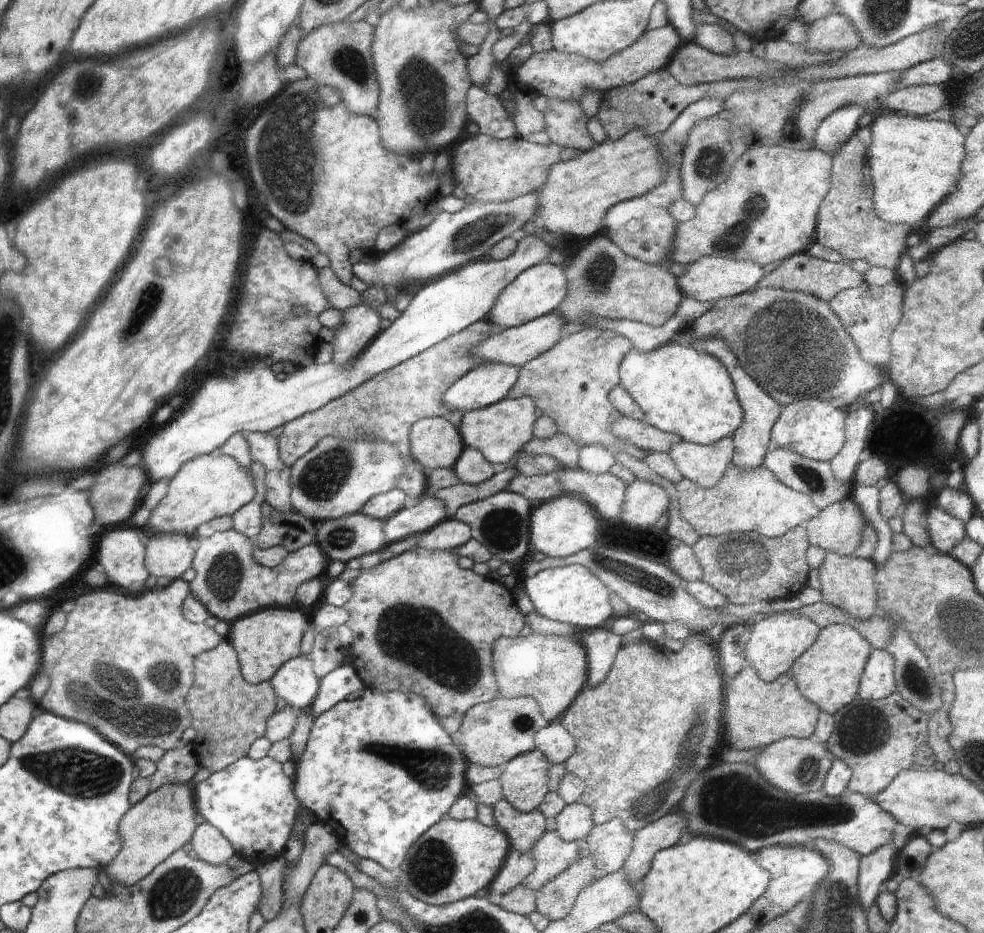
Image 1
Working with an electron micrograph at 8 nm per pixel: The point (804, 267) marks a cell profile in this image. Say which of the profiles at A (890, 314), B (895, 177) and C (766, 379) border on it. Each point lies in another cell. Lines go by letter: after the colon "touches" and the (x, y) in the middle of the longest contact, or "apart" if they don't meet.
A: touches (842, 290)
B: apart
C: touches (793, 290)

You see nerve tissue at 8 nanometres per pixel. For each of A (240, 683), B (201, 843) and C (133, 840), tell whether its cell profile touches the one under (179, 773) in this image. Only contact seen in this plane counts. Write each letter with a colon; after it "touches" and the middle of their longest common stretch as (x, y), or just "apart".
A: touches (196, 755)
B: apart
C: touches (171, 782)

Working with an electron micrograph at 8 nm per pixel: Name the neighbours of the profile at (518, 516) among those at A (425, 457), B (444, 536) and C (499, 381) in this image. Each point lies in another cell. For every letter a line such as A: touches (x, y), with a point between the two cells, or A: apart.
A: apart
B: touches (464, 523)
C: apart

